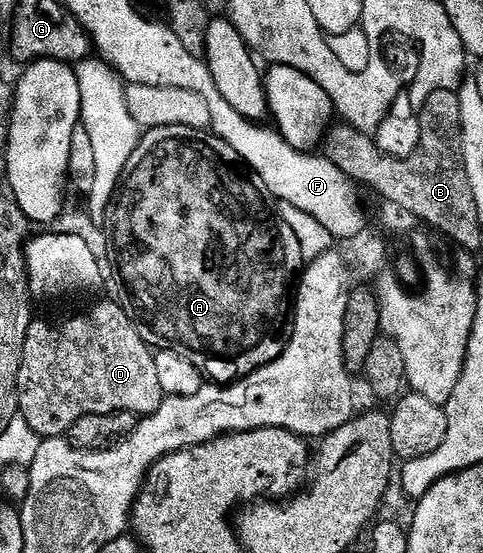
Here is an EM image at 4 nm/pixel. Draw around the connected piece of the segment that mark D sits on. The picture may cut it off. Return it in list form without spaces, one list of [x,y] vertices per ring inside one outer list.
[[[113,304],[94,305],[87,317],[78,317],[67,325],[49,325],[41,319],[31,321],[19,367],[16,404],[20,417],[32,428],[68,431],[79,419],[88,415],[133,415],[143,419],[160,407],[164,394],[154,353],[146,346],[147,338],[122,310],[121,304]]]

